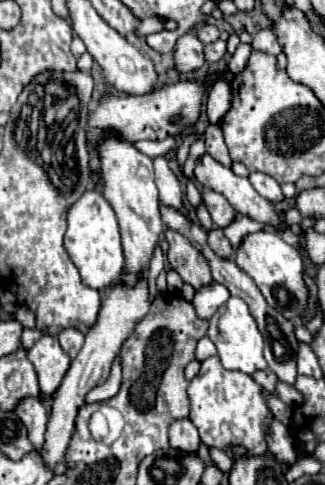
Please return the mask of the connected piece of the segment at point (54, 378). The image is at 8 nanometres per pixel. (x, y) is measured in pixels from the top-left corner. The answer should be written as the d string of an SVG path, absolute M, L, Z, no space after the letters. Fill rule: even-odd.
M43 336L27 350L27 358L37 372L41 392L49 396L55 394L71 364L67 354L63 354L63 348L59 346L59 340L55 336Z

